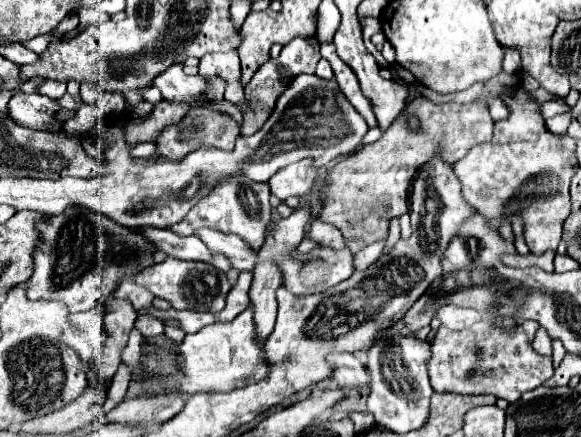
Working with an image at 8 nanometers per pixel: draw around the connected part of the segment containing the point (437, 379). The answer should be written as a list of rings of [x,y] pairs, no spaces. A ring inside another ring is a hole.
[[[504,318],[506,328],[494,328],[488,320],[476,322],[472,328],[468,330],[452,331],[444,326],[440,326],[433,341],[430,343],[430,360],[428,360],[428,376],[430,376],[430,384],[436,392],[460,392],[460,394],[492,394],[496,398],[504,398],[508,402],[518,400],[518,396],[522,396],[528,390],[538,388],[540,384],[544,384],[552,374],[552,358],[546,356],[538,356],[532,348],[532,344],[528,342],[528,336],[522,332],[522,328],[512,326],[514,320],[512,318]]]

